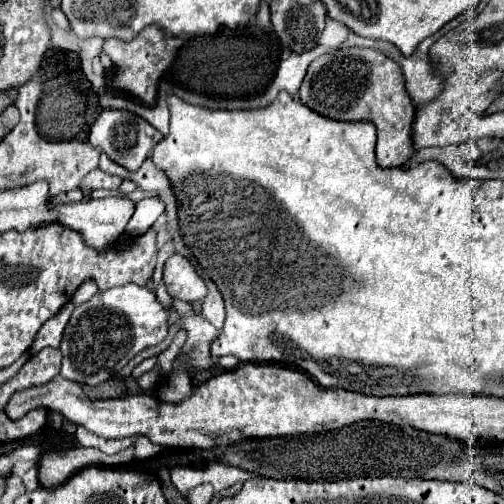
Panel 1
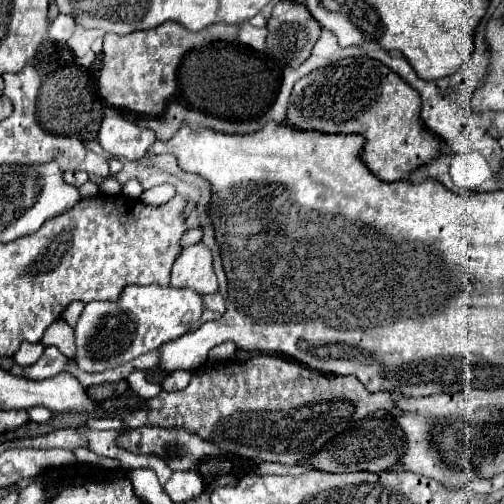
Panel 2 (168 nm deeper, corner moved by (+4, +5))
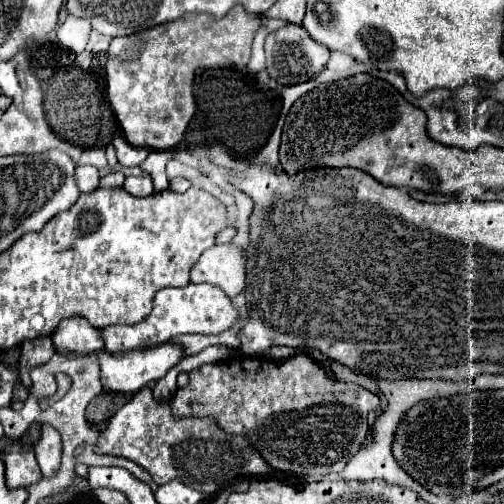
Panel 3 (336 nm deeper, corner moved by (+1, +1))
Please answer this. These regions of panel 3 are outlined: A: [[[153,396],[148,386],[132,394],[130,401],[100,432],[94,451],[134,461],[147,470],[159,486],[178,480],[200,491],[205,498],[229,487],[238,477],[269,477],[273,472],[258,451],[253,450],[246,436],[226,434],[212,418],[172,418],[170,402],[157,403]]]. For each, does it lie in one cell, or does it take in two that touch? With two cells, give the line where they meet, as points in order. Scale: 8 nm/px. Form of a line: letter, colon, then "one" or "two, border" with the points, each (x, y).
A: one

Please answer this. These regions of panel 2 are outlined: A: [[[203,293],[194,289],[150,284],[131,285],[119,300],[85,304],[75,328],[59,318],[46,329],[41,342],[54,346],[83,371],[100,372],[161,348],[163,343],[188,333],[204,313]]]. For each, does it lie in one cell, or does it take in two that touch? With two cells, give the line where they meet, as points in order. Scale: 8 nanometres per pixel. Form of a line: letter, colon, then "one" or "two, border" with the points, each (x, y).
A: two, border (74, 328), (74, 347), (76, 349), (74, 358)

